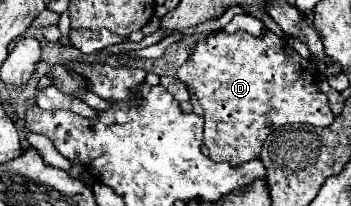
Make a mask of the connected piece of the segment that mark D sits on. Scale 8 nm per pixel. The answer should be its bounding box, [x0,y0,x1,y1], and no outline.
[177,31,335,167]

